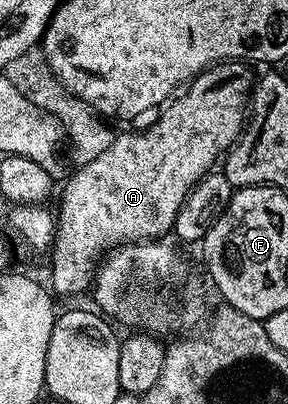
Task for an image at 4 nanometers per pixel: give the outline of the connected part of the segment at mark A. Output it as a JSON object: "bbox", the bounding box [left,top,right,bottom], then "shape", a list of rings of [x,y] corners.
{"bbox":[59,60,255,255],"shape":[[[237,60],[228,63],[229,75],[222,80],[221,90],[217,90],[217,74],[213,68],[202,70],[188,83],[189,91],[185,95],[174,97],[160,111],[162,114],[158,122],[151,123],[138,134],[114,137],[109,142],[107,152],[99,152],[99,156],[84,163],[82,170],[74,172],[73,177],[65,182],[69,188],[69,198],[59,198],[65,203],[65,238],[69,238],[73,246],[77,246],[77,242],[81,242],[81,234],[85,234],[89,250],[97,250],[97,242],[101,242],[101,250],[108,255],[109,242],[120,242],[123,246],[126,243],[137,244],[142,240],[158,239],[161,234],[176,227],[177,217],[189,194],[216,167],[213,165],[217,161],[218,165],[234,149],[233,141],[245,126],[245,113],[249,110],[249,102],[251,106],[255,78],[253,82],[248,65],[241,65],[245,64]]]}

